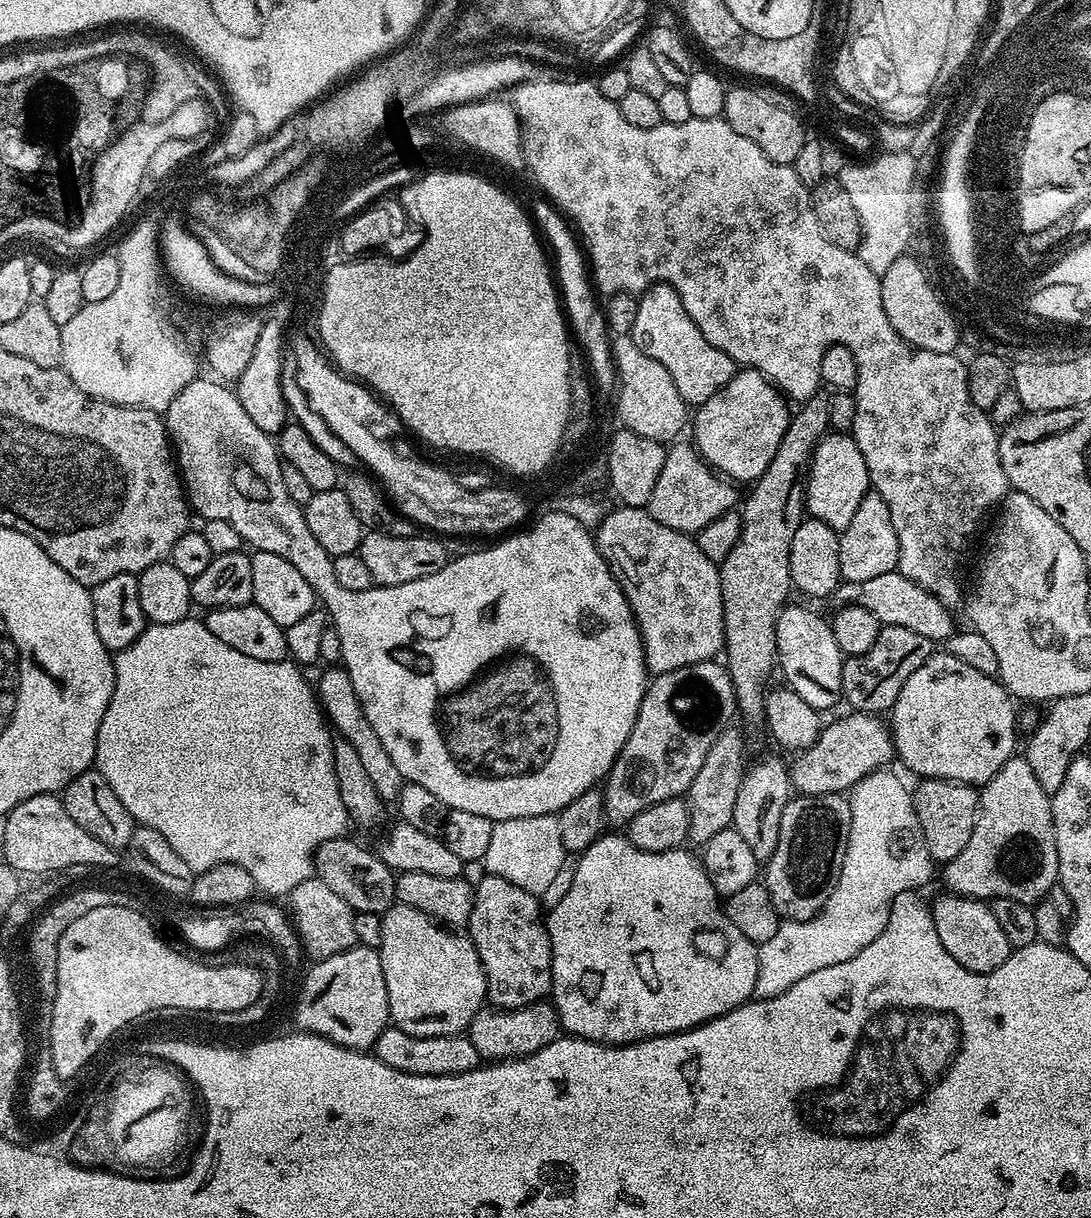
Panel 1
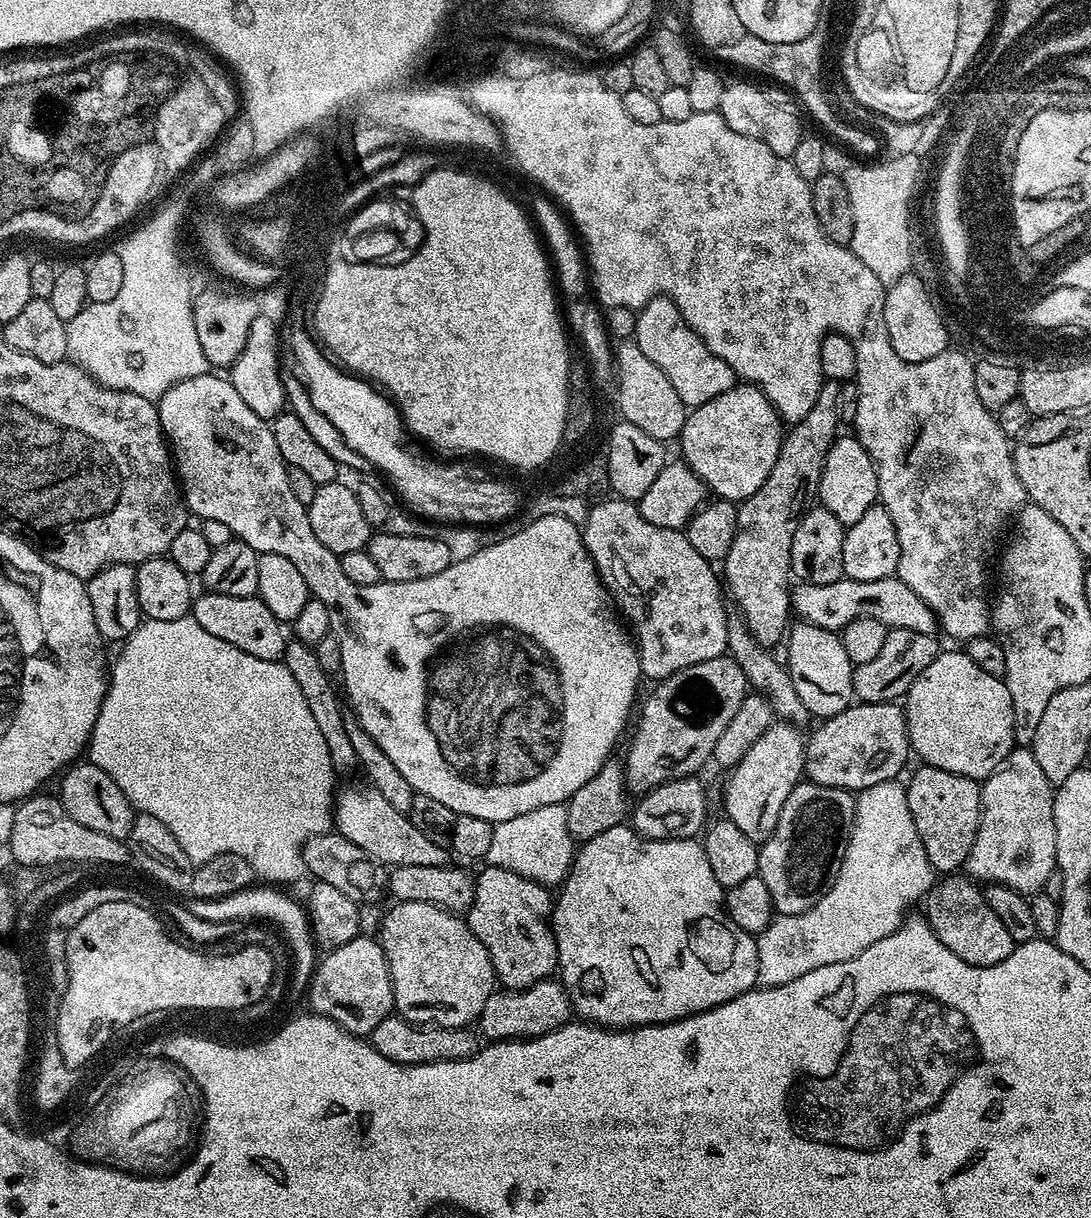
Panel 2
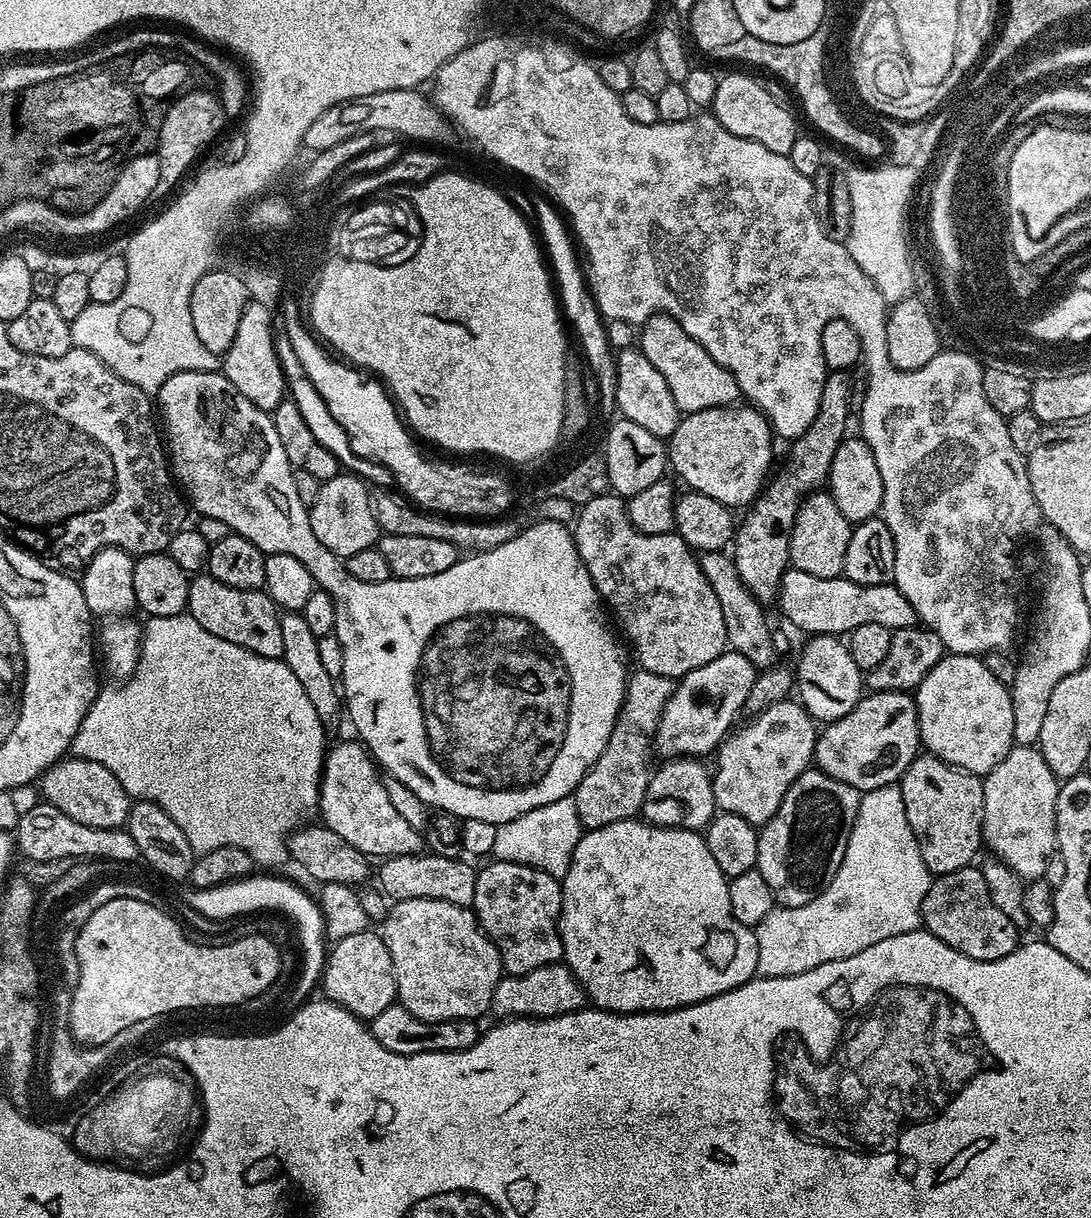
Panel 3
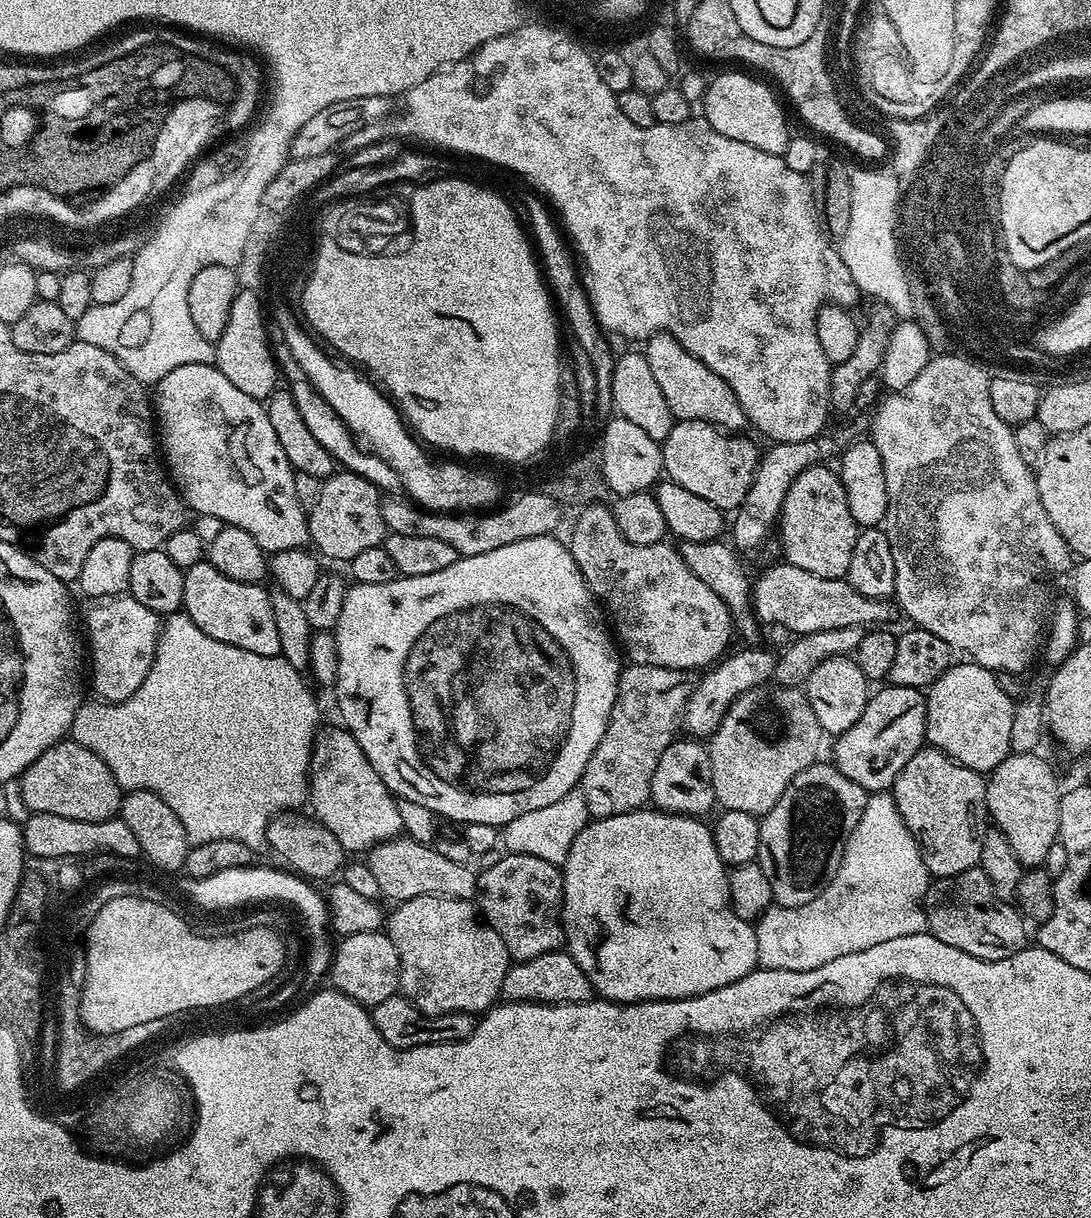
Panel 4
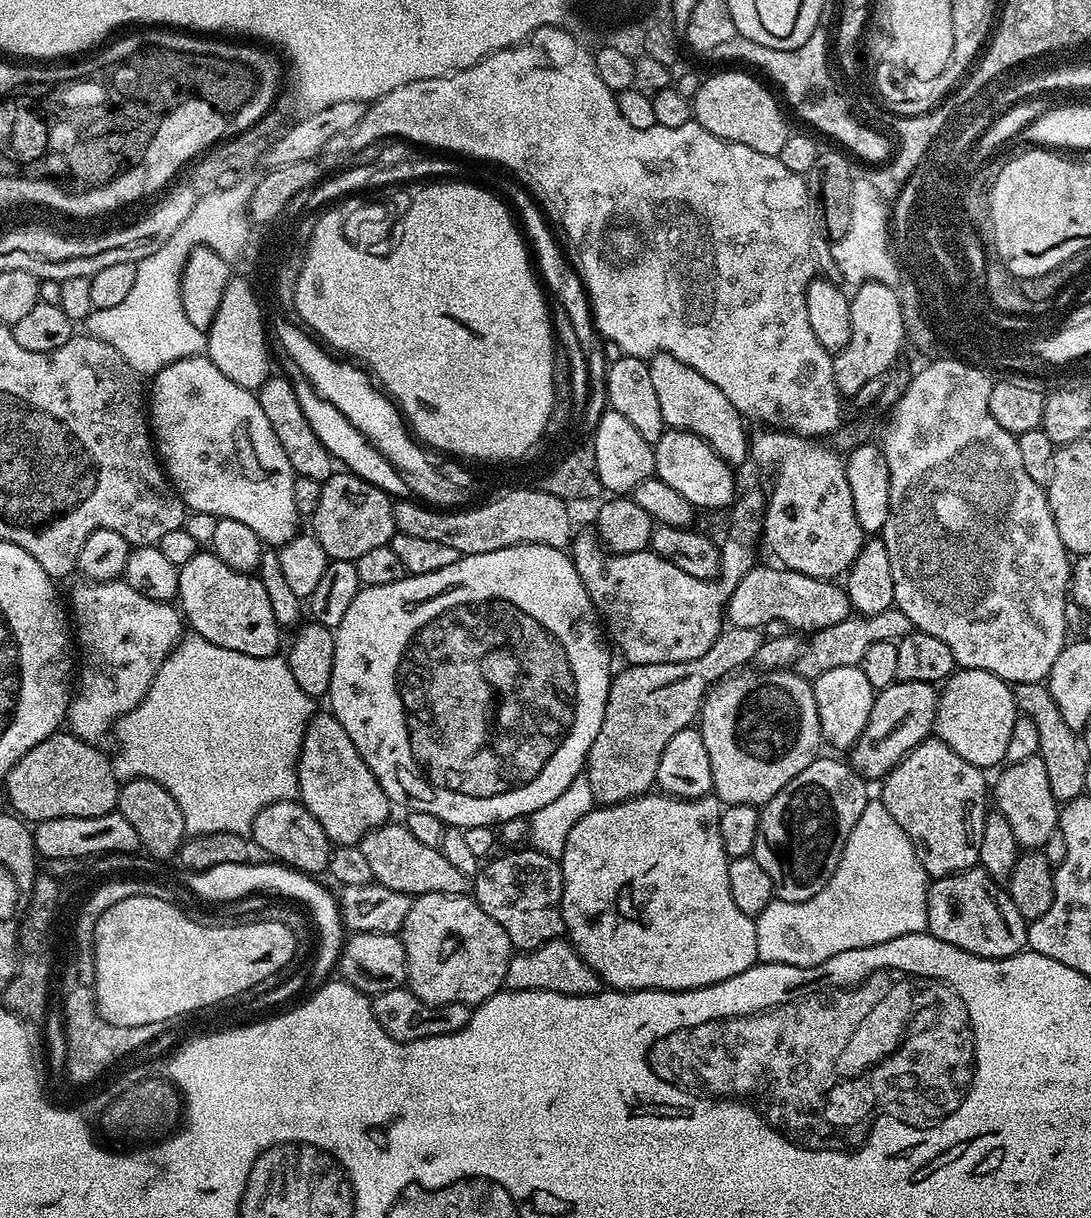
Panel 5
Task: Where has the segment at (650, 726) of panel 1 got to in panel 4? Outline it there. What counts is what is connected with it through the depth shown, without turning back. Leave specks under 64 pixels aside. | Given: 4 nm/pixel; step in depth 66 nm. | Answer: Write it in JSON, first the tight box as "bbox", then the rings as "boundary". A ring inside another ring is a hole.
{"bbox":[682,646,777,738],"boundary":[[[744,646],[741,652],[727,655],[715,666],[709,667],[699,677],[698,683],[693,687],[690,698],[684,707],[682,728],[689,737],[708,738],[716,731],[722,722],[726,710],[730,710],[732,703],[751,688],[764,686],[769,683],[776,665],[777,653],[764,646]]]}

